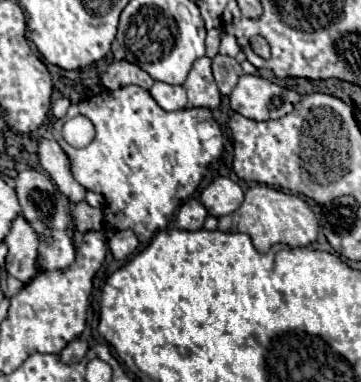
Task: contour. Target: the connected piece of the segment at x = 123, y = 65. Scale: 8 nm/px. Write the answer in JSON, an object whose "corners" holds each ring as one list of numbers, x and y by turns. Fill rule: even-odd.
{"corners":[[116,60,108,66,106,74,102,76,102,84,110,92,114,92,118,88,124,88,128,84,136,84,144,90,150,90,154,80,146,72,142,72,142,68,138,68,136,64,130,64,128,60]]}

